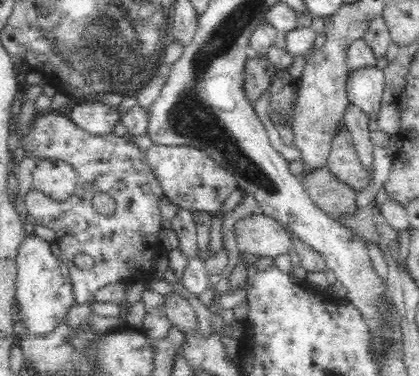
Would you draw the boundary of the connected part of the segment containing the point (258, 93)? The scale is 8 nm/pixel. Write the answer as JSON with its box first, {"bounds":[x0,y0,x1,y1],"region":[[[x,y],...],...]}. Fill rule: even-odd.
{"bounds":[244,56,278,104],"region":[[[267,56],[248,58],[244,70],[246,98],[254,104],[270,89],[272,79],[274,79],[278,70],[272,65]]]}

